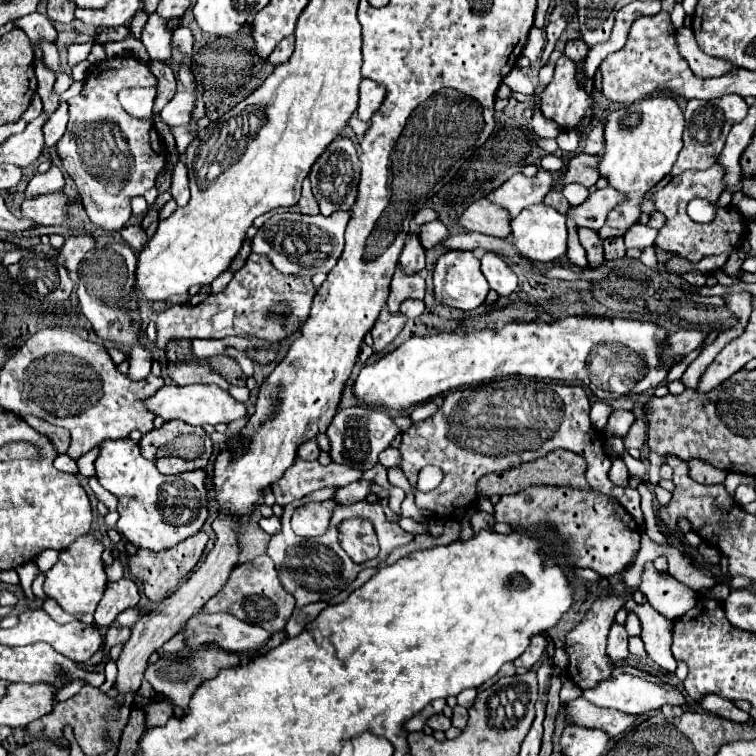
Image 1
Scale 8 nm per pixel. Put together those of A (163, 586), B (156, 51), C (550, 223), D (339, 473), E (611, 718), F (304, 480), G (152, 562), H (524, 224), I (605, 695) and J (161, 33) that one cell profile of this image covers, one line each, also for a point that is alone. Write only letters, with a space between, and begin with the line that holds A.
A G
B J
C H
D F
E
I

